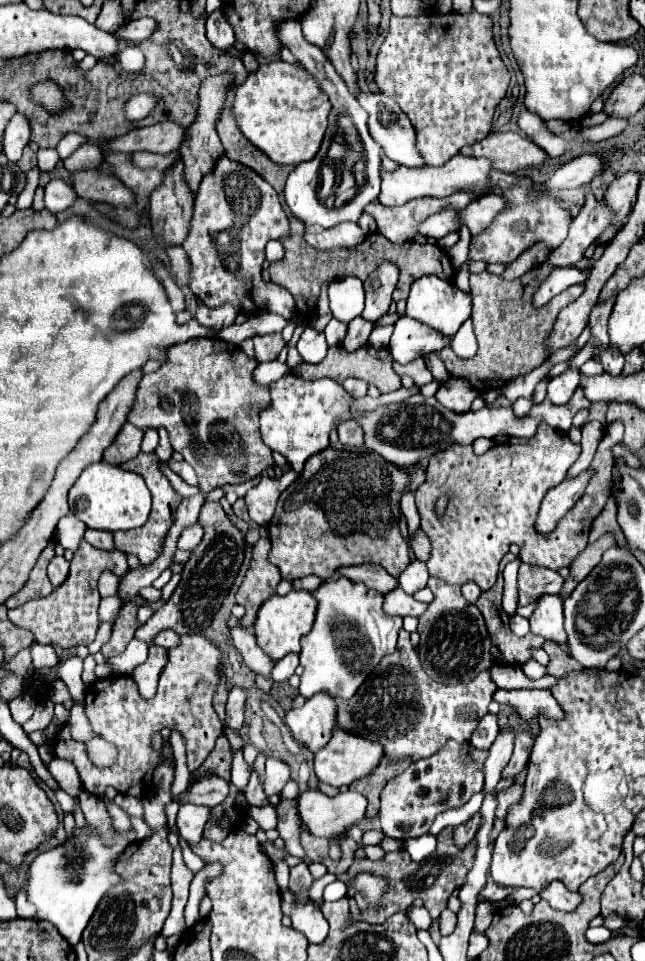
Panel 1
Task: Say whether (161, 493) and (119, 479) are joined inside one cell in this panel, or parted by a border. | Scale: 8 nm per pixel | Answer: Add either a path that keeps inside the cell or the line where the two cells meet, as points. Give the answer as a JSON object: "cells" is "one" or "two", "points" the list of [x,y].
{"cells":"two","points":[[113,532],[141,528],[151,513],[151,493],[146,482],[142,479],[141,475],[122,469],[120,466]]}

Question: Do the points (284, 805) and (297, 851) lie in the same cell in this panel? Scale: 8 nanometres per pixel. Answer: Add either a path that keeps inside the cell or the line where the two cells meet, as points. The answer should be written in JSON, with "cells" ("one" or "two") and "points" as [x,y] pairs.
{"cells":"one","points":[[292,828]]}

